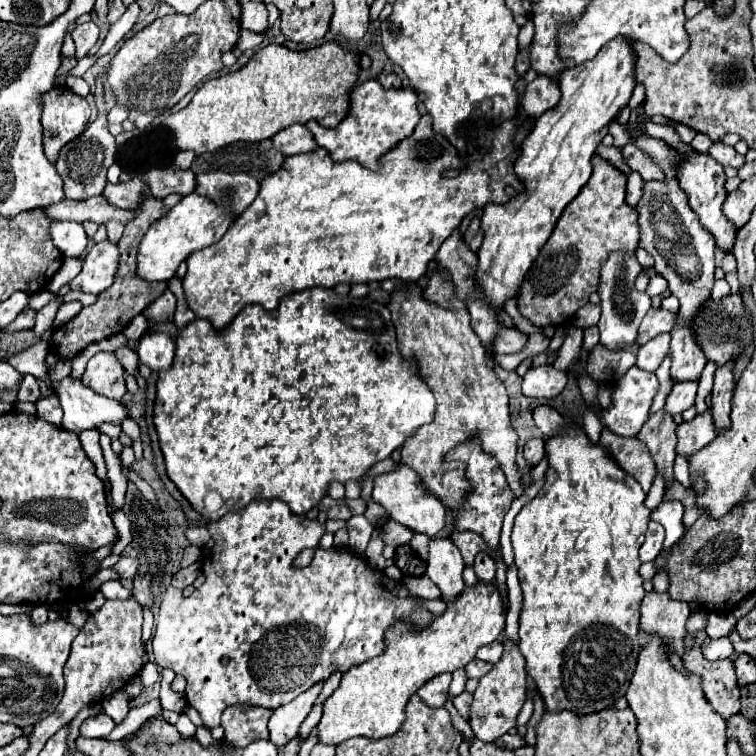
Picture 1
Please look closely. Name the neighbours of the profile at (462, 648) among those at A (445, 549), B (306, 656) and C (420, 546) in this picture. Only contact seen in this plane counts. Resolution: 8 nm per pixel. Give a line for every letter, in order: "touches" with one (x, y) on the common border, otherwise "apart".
A: touches (456, 596)
B: touches (384, 642)
C: apart

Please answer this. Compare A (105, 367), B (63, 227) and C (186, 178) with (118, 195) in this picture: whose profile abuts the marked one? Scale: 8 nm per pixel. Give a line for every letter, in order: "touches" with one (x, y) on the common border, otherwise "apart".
A: apart
B: apart
C: touches (145, 182)

